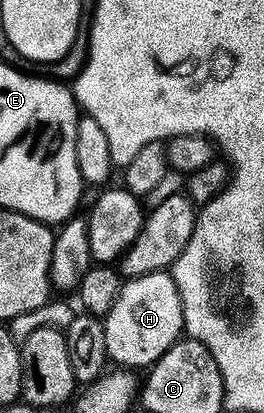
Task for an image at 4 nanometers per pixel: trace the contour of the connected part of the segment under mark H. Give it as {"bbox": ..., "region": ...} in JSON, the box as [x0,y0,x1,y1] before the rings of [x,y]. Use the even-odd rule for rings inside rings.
{"bbox":[103,270,185,368],"region":[[[168,270],[150,272],[146,276],[129,278],[114,300],[114,308],[103,315],[106,328],[106,352],[120,368],[151,367],[185,333],[182,300]]]}

